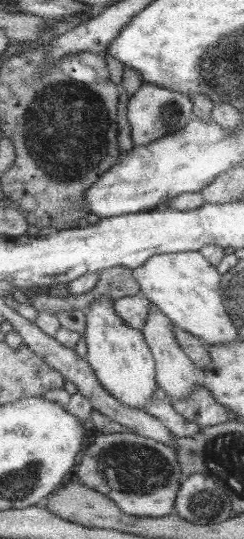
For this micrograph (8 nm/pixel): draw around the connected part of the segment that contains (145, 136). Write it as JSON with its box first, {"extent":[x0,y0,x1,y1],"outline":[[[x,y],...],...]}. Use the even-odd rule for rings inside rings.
{"extent":[126,82,191,145],"outline":[[[142,82],[127,101],[126,119],[129,125],[129,136],[133,145],[146,145],[167,133],[172,133],[191,118],[190,95],[170,91],[153,83]]]}

